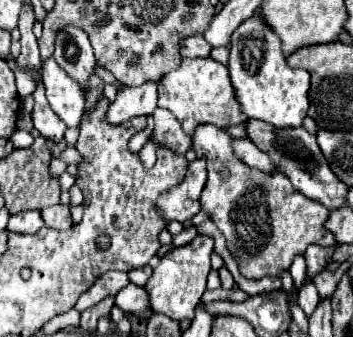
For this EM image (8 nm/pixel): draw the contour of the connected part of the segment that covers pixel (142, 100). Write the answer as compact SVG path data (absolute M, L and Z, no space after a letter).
M156 79L156 83L146 83L144 87L122 87L108 109L108 121L118 125L136 115L152 115L158 101L158 85L160 79Z

